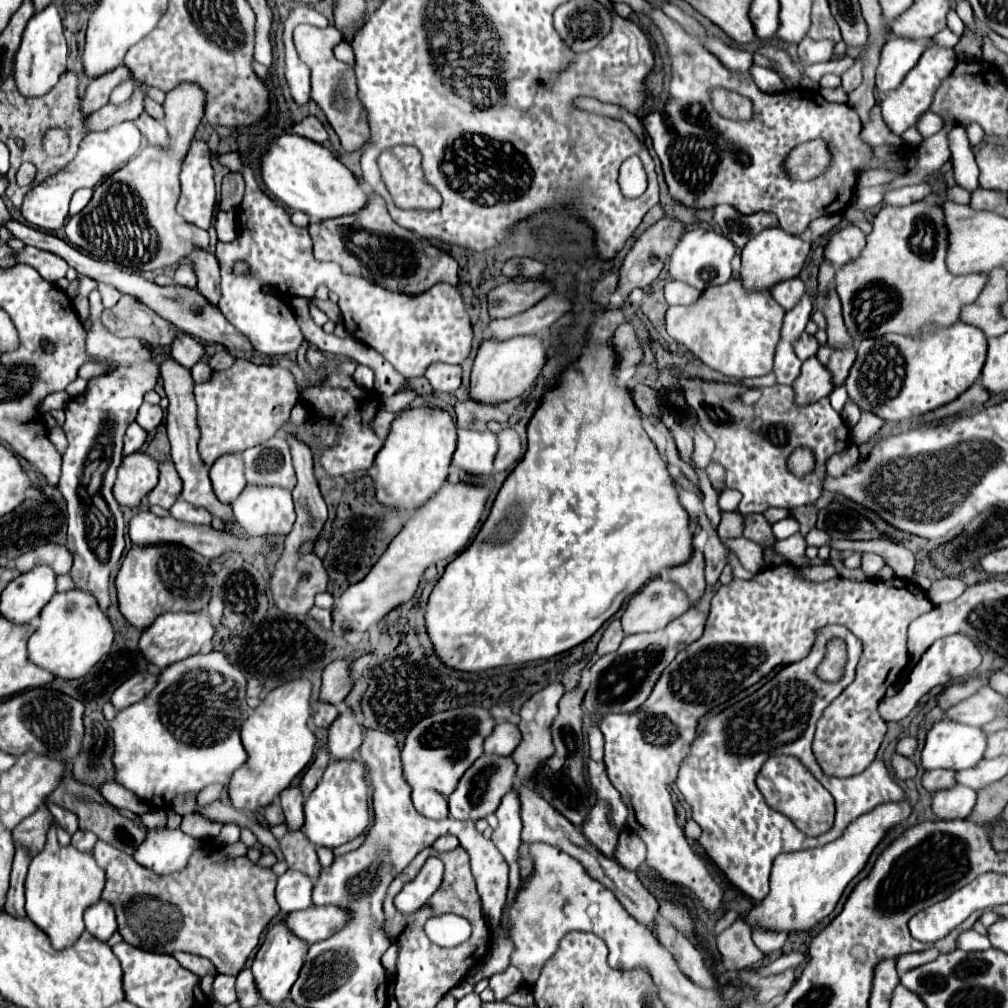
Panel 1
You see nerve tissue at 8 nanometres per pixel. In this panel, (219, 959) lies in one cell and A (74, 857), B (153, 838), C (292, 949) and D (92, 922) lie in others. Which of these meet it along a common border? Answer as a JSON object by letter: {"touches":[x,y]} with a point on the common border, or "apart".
{"A":{"touches":[102,870]},"B":{"touches":[164,873]},"C":{"touches":[268,925]},"D":{"touches":[112,910]}}

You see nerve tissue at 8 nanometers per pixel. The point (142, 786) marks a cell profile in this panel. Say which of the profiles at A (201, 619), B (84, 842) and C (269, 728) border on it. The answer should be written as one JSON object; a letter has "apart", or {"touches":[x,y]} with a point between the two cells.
{"A":{"touches":[181,659]},"B":"apart","C":{"touches":[242,744]}}

